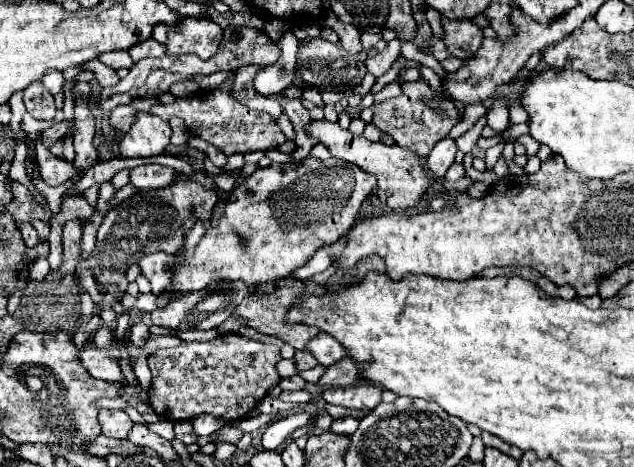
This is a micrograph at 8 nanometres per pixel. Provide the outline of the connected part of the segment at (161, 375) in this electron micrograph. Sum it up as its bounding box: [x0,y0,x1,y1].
[148,334,282,444]

